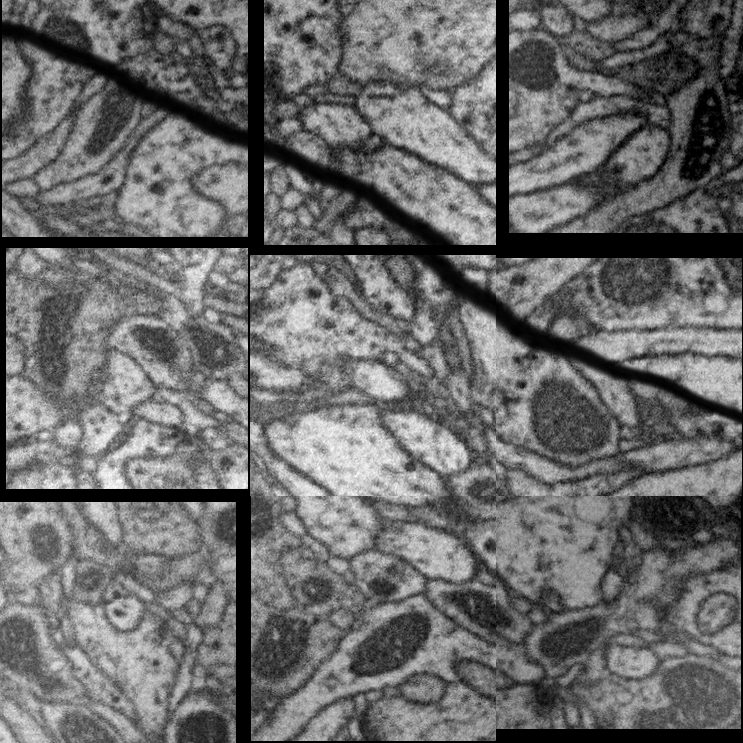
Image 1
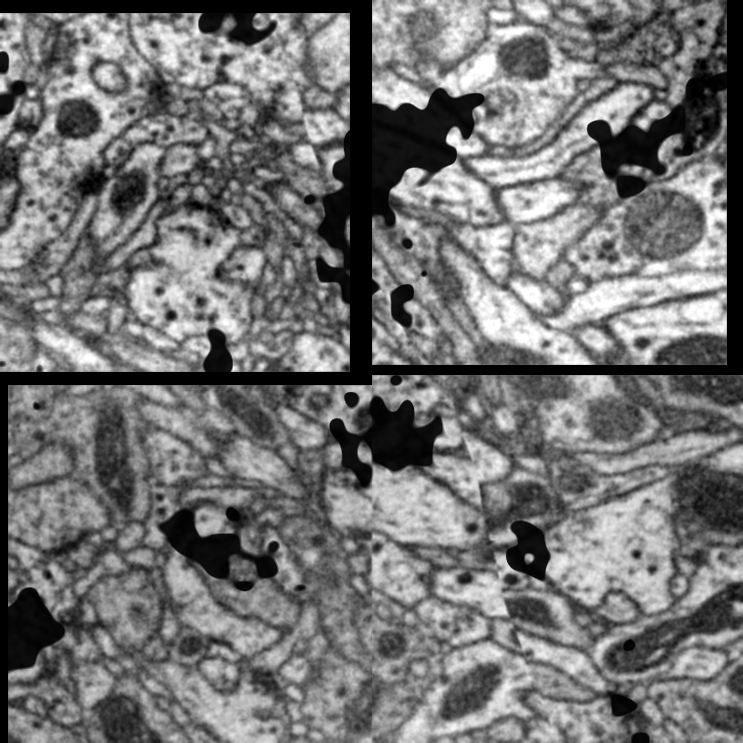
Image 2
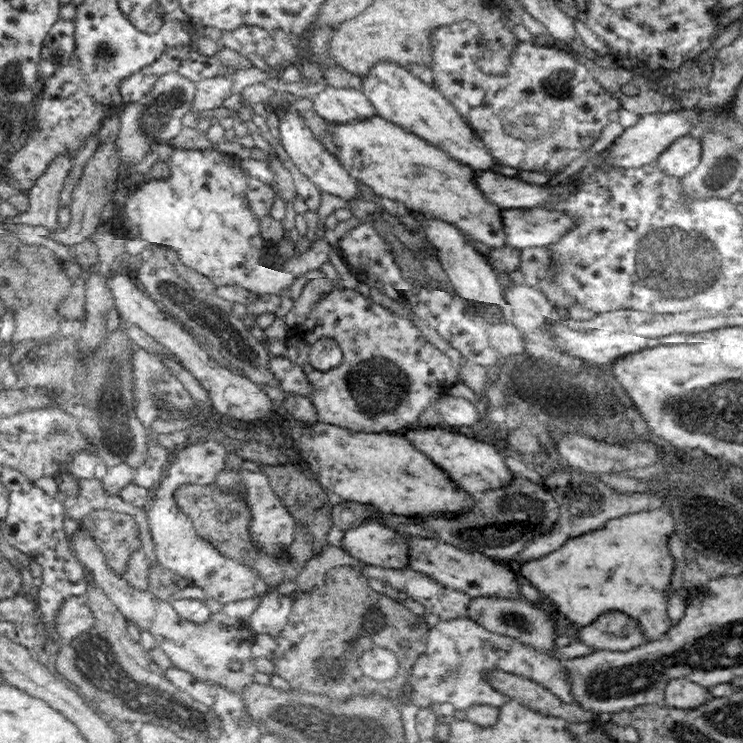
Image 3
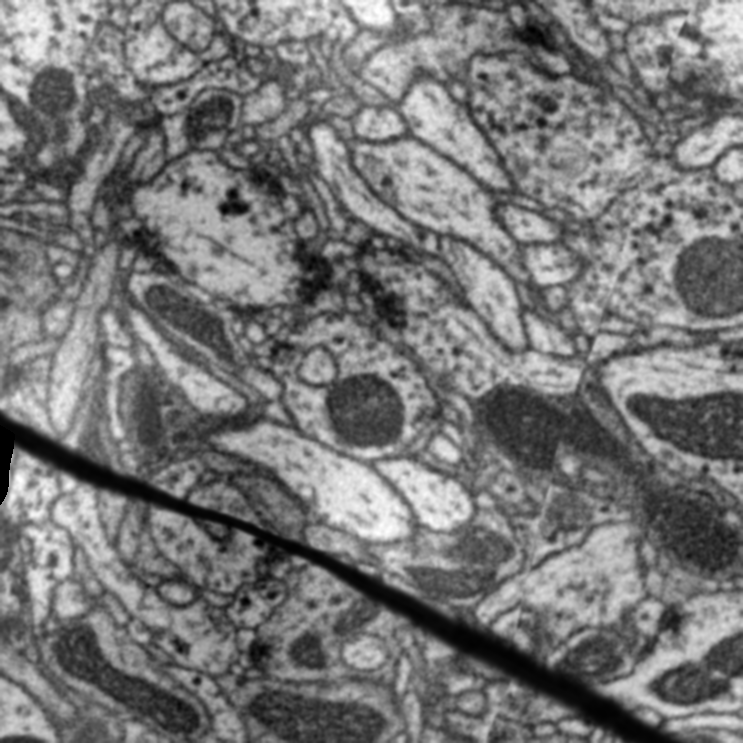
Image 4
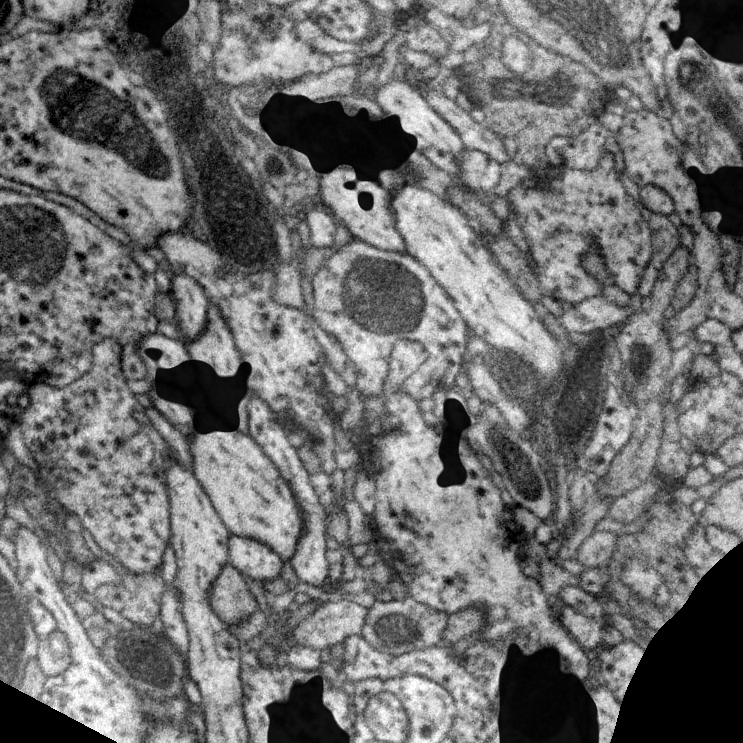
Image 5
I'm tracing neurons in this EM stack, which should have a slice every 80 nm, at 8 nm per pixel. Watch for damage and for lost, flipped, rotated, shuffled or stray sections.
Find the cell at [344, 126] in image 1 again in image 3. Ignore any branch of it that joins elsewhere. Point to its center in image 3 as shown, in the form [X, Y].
[343, 106]

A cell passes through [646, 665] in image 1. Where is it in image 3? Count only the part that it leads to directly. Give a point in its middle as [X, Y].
[683, 694]

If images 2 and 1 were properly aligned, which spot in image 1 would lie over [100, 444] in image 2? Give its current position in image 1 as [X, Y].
[41, 349]

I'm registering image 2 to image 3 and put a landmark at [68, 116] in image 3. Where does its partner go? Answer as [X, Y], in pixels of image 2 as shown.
[48, 191]

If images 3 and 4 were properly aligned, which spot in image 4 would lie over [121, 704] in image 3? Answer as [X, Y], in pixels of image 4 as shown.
[101, 691]

